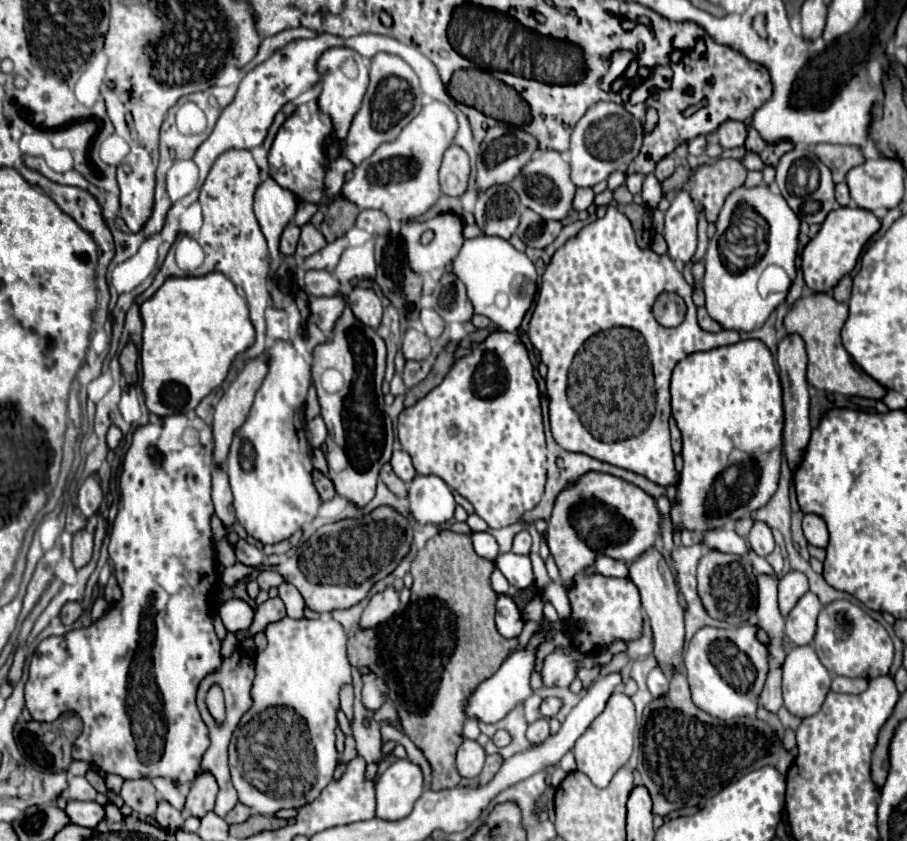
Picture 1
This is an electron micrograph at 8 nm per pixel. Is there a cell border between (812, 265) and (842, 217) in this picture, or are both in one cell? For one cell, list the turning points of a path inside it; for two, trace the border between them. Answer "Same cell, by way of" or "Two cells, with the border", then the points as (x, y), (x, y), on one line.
Same cell, by way of (824, 241)

